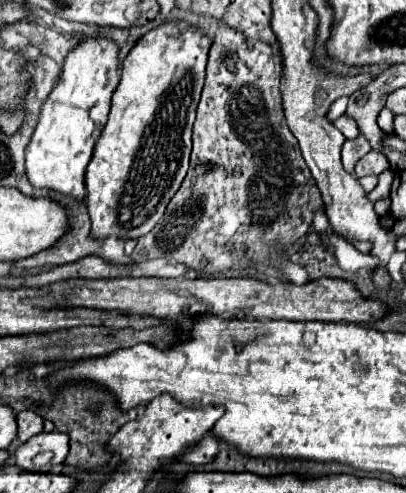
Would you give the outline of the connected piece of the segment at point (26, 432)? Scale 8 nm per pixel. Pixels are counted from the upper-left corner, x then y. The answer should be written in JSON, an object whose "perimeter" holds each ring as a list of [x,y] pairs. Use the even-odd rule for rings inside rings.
{"perimeter":[[[32,410],[18,412],[16,414],[16,422],[18,422],[18,438],[22,442],[26,442],[32,436],[42,432],[42,418],[36,412],[32,412]]]}

